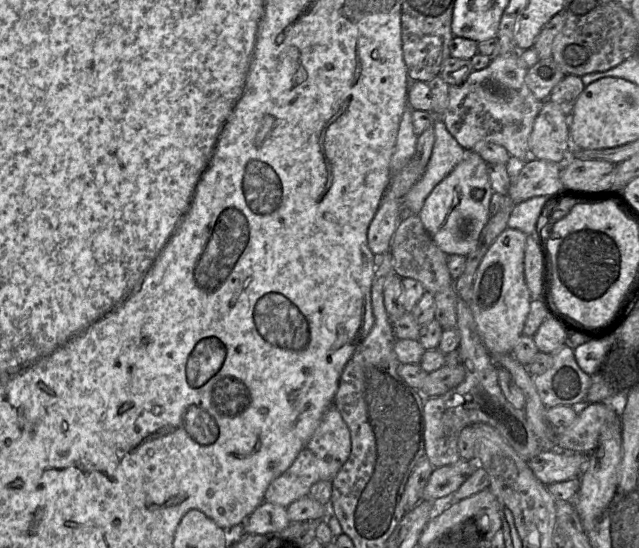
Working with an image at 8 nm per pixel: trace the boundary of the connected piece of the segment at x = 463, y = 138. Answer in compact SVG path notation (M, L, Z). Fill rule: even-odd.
M516 52L507 53L493 57L487 67L473 71L463 83L449 87L448 104L443 113L443 121L449 133L462 148L473 151L477 143L491 142L503 146L516 162L535 158L530 156L529 137L543 101L536 99L526 85L527 70Z

